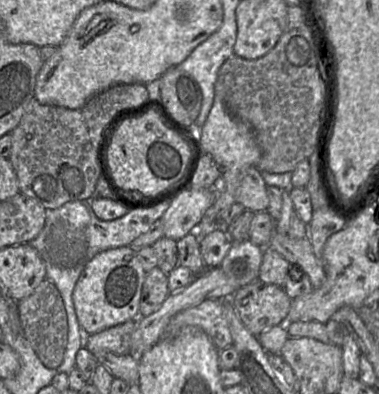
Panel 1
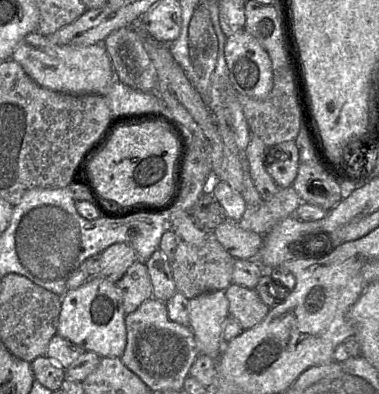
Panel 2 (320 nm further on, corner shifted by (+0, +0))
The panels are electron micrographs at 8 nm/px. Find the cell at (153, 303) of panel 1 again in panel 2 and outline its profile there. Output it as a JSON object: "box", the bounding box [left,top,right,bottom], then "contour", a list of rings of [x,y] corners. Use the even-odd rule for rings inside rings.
{"box":[115,262,153,315],"contour":[[[134,262],[115,284],[120,291],[126,315],[153,297],[151,279],[144,262]]]}

